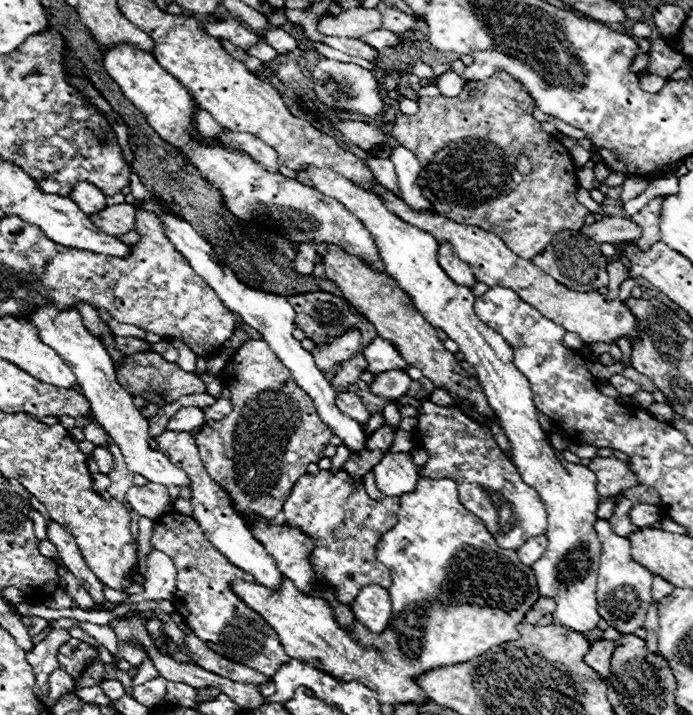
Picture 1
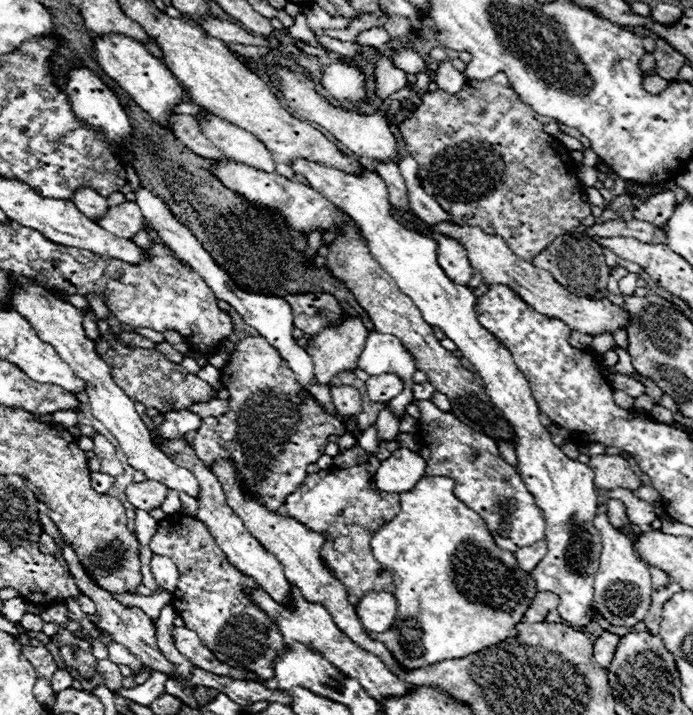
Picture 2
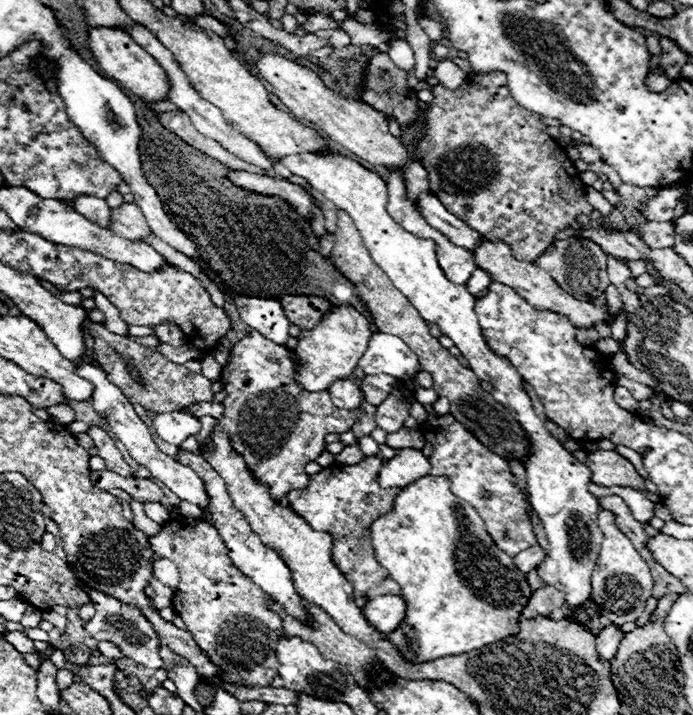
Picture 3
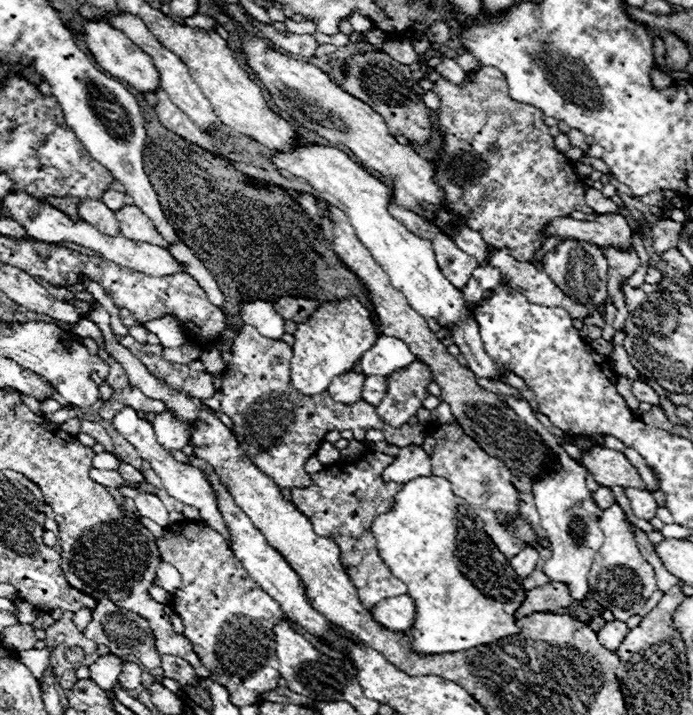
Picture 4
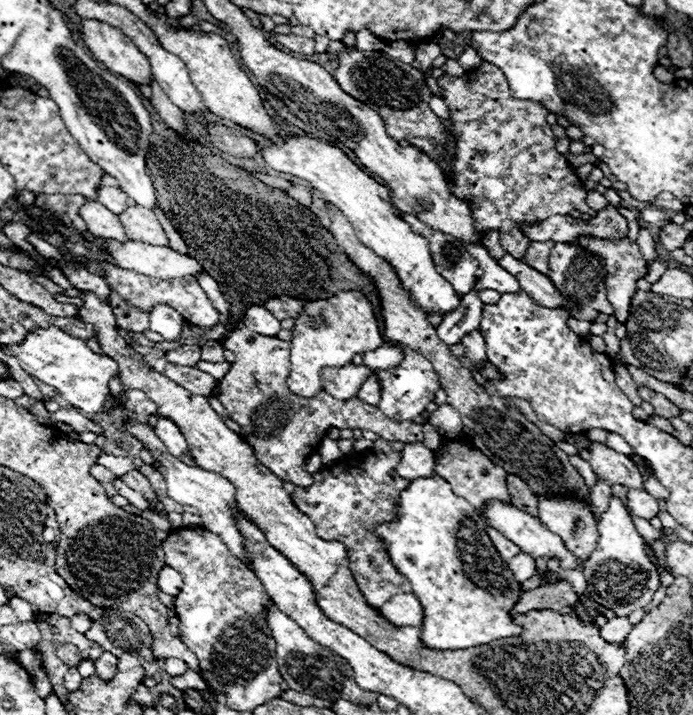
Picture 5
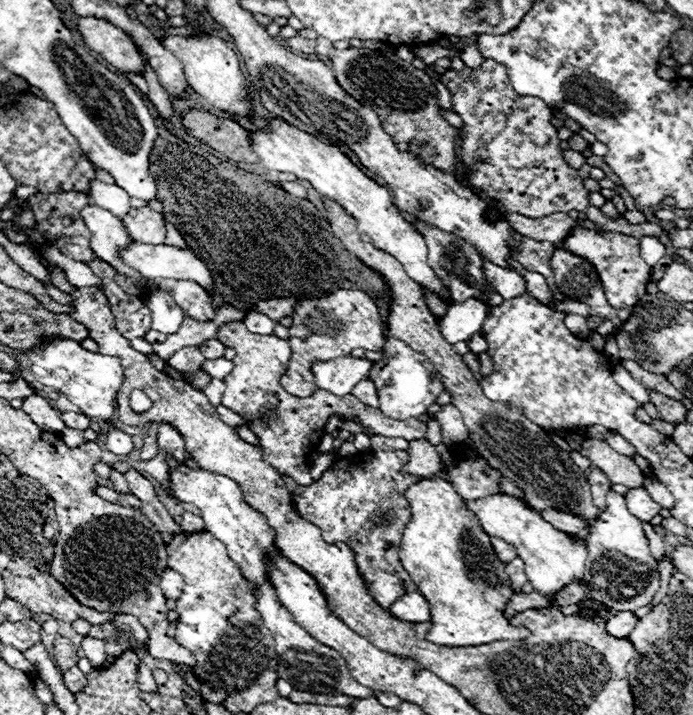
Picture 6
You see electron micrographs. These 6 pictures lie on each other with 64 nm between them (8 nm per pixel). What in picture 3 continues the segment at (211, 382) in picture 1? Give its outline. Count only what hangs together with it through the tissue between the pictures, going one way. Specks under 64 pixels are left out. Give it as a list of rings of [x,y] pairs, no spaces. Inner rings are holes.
[[[210,352],[210,354],[206,354],[206,356],[204,356],[204,360],[202,360],[202,372],[200,372],[200,374],[202,374],[202,376],[206,376],[206,378],[210,378],[212,382],[216,382],[216,380],[220,378],[220,372],[222,372],[222,366],[214,362],[212,352]]]

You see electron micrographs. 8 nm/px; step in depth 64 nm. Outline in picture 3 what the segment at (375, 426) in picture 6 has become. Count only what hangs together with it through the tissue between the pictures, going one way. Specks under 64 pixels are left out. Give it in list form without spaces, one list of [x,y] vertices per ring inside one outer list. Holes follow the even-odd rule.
[[[256,330],[234,344],[230,362],[224,366],[220,382],[228,392],[226,400],[222,402],[226,418],[202,418],[202,428],[196,434],[196,440],[202,444],[210,438],[212,430],[220,426],[228,434],[232,448],[244,456],[252,476],[268,486],[270,496],[276,502],[280,502],[290,490],[298,490],[308,484],[304,466],[322,454],[326,434],[348,432],[356,422],[358,410],[338,412],[328,392],[312,394],[302,390],[294,378],[288,348],[266,340]],[[232,420],[238,424],[238,428]],[[402,428],[398,432],[388,434],[388,446],[392,448],[414,448],[414,450],[422,450],[424,448],[424,436],[420,430],[408,430]]]

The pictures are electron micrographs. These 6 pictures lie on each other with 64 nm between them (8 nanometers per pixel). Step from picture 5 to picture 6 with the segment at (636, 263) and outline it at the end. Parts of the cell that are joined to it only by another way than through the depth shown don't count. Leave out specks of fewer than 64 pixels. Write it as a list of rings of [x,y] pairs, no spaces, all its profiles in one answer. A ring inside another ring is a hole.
[[[574,228],[574,236],[564,240],[560,246],[570,248],[570,252],[578,252],[578,256],[586,256],[592,260],[594,268],[598,268],[598,276],[602,280],[602,288],[608,296],[610,306],[616,308],[618,318],[628,320],[634,304],[646,292],[646,284],[650,282],[650,266],[640,258],[640,242],[634,236],[616,234],[616,232],[586,232],[584,228]]]

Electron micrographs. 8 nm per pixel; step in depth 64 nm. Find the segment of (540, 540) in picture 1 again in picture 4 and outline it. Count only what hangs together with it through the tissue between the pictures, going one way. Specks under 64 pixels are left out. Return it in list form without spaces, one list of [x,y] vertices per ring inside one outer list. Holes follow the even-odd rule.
[[[524,548],[518,556],[514,556],[514,558],[510,560],[510,564],[512,564],[514,570],[518,572],[518,576],[526,578],[526,576],[536,568],[538,558],[540,558],[540,554],[538,554],[536,548]]]

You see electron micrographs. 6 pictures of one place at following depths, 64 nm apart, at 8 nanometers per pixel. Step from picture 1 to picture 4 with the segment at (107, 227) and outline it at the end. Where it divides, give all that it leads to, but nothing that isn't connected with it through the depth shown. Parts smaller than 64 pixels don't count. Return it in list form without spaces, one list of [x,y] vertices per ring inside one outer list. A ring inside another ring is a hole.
[[[134,204],[120,208],[116,212],[116,220],[118,220],[120,232],[124,238],[134,240],[134,242],[148,242],[148,244],[156,244],[156,246],[164,246],[164,248],[168,246],[168,242],[164,242],[162,236],[150,224],[150,218]]]

